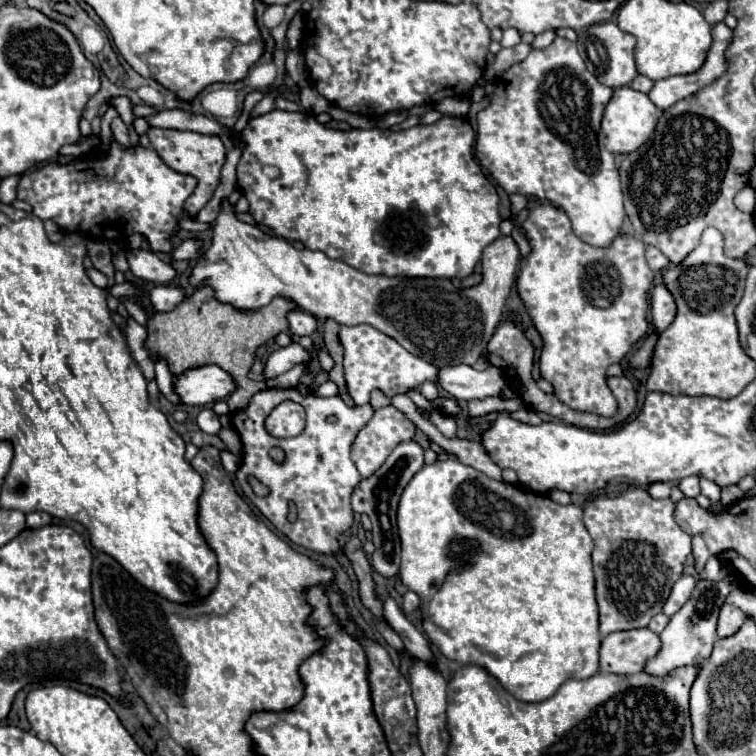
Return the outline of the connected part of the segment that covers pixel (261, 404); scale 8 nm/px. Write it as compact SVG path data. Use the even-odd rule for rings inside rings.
M265 389L253 395L251 403L245 409L231 413L231 425L243 441L243 463L237 471L237 481L245 497L249 497L253 505L257 505L257 509L277 527L277 531L289 537L291 543L315 553L337 553L337 537L353 523L353 509L349 501L355 485L361 481L359 471L349 459L349 447L353 445L353 435L357 435L357 431L365 427L371 417L373 407L369 403L361 407L349 407L337 395L303 397L297 389ZM283 401L295 401L307 413L307 425L297 437L277 439L269 435L265 427L265 419L269 417L269 413ZM327 417L335 417L335 421L327 421ZM273 447L283 447L287 455L283 463L275 463L269 457L269 451ZM251 475L271 489L267 497L257 497L253 493L247 481ZM289 501L293 501L299 511L295 523L287 521Z

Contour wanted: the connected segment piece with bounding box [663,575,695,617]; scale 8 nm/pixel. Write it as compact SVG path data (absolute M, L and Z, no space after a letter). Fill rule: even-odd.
M683 575L683 577L673 585L671 595L669 595L669 599L667 599L665 607L663 607L663 613L665 613L667 617L671 617L673 613L677 613L677 611L689 601L693 589L695 589L695 577L693 577L693 575Z

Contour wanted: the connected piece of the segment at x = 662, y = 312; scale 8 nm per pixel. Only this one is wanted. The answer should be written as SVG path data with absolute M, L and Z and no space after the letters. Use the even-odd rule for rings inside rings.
M663 283L651 291L651 315L653 315L653 325L659 331L665 331L677 315L675 299Z

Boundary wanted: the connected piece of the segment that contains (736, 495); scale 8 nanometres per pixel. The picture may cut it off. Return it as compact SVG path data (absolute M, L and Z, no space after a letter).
M727 485L723 491L721 491L721 503L727 507L735 501L739 501L743 497L743 491L737 487L737 485Z

